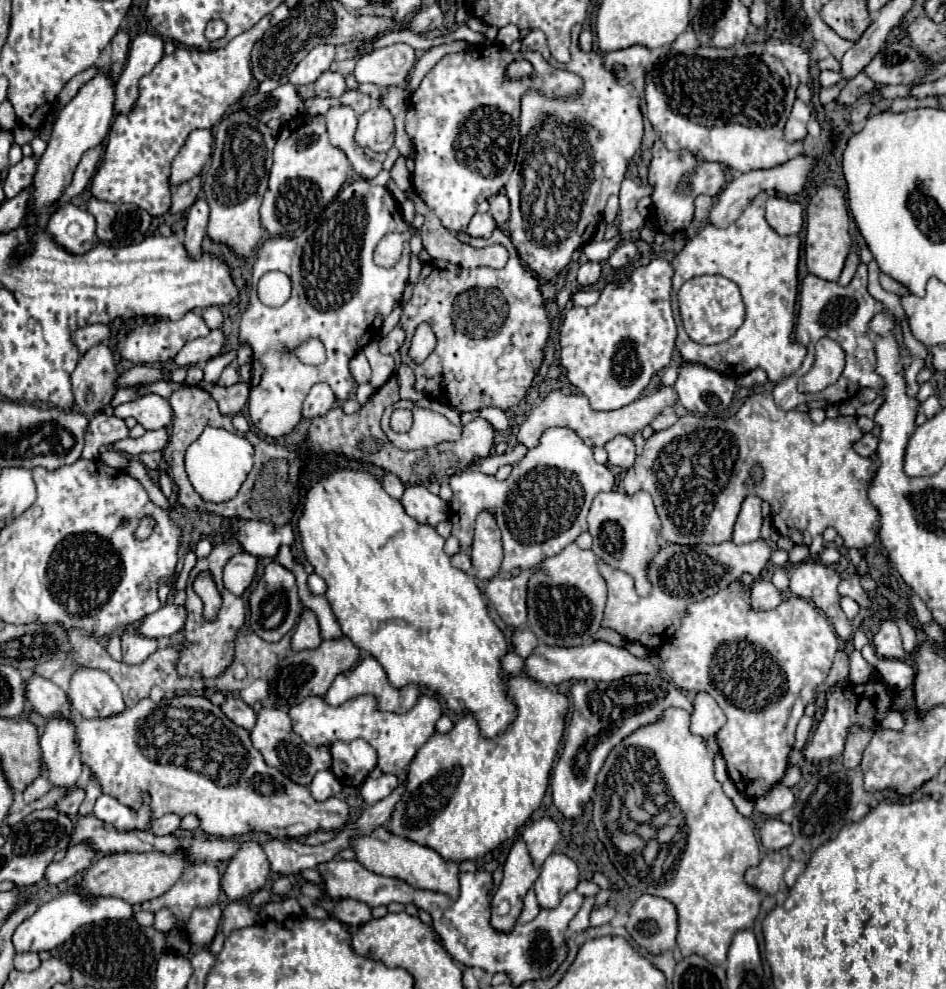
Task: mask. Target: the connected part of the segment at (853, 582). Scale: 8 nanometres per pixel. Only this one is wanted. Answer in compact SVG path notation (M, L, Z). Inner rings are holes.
M858 574L842 578L842 582L838 584L838 592L840 592L840 596L850 596L852 600L856 600L862 608L872 608L872 600L868 598L864 588L860 586L860 576Z

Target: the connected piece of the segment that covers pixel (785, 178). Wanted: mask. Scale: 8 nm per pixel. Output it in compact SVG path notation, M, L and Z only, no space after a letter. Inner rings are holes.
M798 156L798 158L792 158L790 162L778 166L778 168L770 168L770 170L750 170L746 174L740 174L738 178L734 178L726 188L722 188L720 196L716 198L712 210L710 210L710 216L708 216L708 222L716 228L726 228L730 226L732 222L738 220L738 216L746 210L746 206L754 200L754 196L762 190L776 190L778 194L786 194L786 196L794 196L798 194L802 188L804 188L804 180L806 180L806 174L810 172L814 160L810 156Z

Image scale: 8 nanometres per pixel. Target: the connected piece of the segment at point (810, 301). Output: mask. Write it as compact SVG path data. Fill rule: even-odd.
M860 264L856 276L852 278L852 282L848 286L840 286L838 282L828 282L828 280L808 274L800 286L800 310L798 310L796 330L794 330L796 342L806 346L806 358L792 376L782 378L774 386L774 392L772 392L774 402L782 410L792 410L802 402L810 402L816 398L828 398L832 404L840 404L840 402L850 400L862 388L882 390L882 376L878 376L874 372L874 348L870 348L870 340L866 340L866 324L870 322L870 316L874 316L874 312L878 308L886 310L866 290L866 264ZM824 336L836 340L846 350L846 368L844 368L840 380L836 384L832 384L830 388L824 388L822 392L816 392L816 394L802 394L796 390L796 380L810 366L810 362L814 358L814 344Z

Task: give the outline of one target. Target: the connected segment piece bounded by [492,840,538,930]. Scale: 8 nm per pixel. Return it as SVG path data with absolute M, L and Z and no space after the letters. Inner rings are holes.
M516 840L504 864L504 878L492 898L492 906L498 906L502 900L506 900L510 904L510 912L506 916L498 916L496 912L492 912L494 928L498 930L514 928L522 910L522 898L526 896L528 888L534 884L536 878L538 878L538 868L532 864L524 840Z

